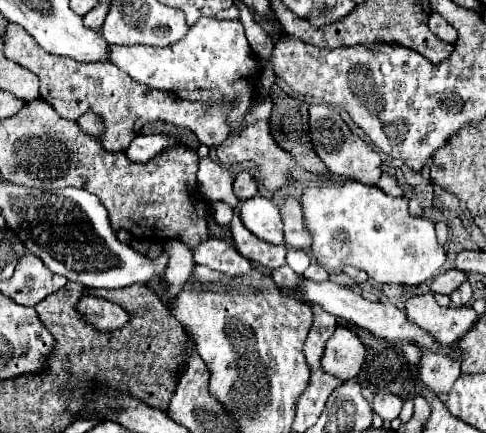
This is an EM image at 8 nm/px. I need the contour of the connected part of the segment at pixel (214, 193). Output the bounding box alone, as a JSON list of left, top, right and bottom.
[199,157,239,209]

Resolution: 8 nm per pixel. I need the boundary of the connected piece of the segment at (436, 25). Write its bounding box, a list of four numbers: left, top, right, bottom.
[429,13,457,43]

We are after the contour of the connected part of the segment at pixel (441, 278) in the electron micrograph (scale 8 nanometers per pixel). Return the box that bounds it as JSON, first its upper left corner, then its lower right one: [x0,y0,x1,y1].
[429,269,467,295]

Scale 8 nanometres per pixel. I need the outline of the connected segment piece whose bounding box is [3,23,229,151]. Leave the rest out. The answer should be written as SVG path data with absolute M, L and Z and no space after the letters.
M11 23L3 35L5 41L5 57L27 67L33 71L41 81L41 97L51 103L51 107L65 119L77 121L85 113L95 113L103 123L103 133L99 137L99 143L107 151L125 151L141 133L141 127L149 121L167 121L173 125L179 125L183 129L189 129L197 135L197 139L207 147L217 147L227 139L227 125L225 115L229 111L223 111L223 107L211 105L205 107L201 103L191 103L177 99L169 91L151 89L147 85L135 83L127 73L119 71L113 63L77 63L69 57L55 57L43 51L35 39L23 31L23 27Z

